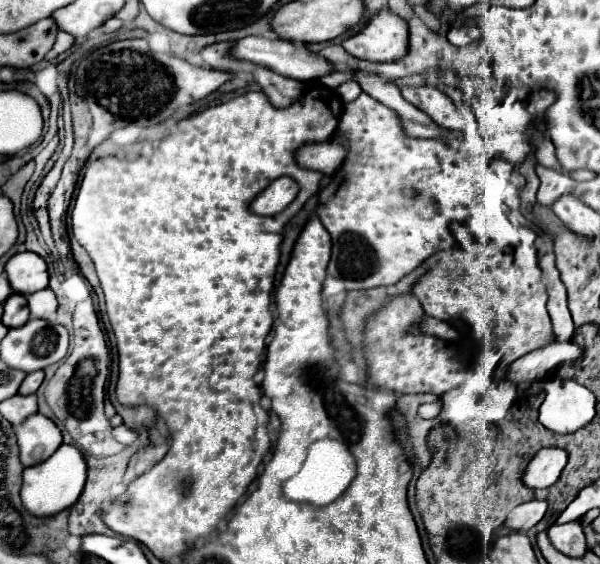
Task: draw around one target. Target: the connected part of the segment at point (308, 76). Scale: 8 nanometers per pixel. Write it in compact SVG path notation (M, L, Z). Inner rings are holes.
M247 36L233 46L231 54L241 60L263 64L281 76L301 82L317 80L333 70L333 64L325 58L319 58L309 50L297 50L291 42L281 38L267 40Z

